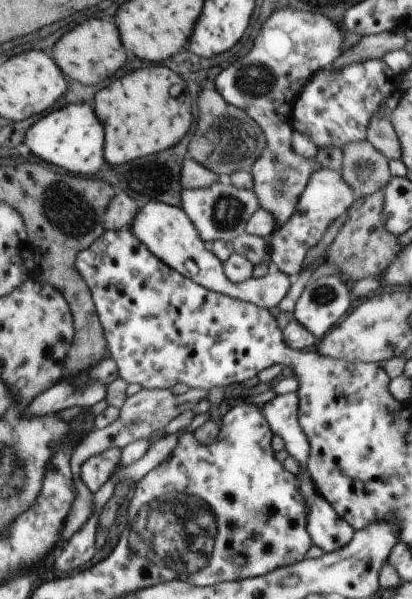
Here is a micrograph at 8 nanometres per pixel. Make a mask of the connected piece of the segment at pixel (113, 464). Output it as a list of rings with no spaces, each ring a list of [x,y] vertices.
[[[110,448],[103,454],[92,456],[81,467],[81,478],[88,489],[100,491],[106,482],[113,478],[117,469],[121,466],[123,450]]]

